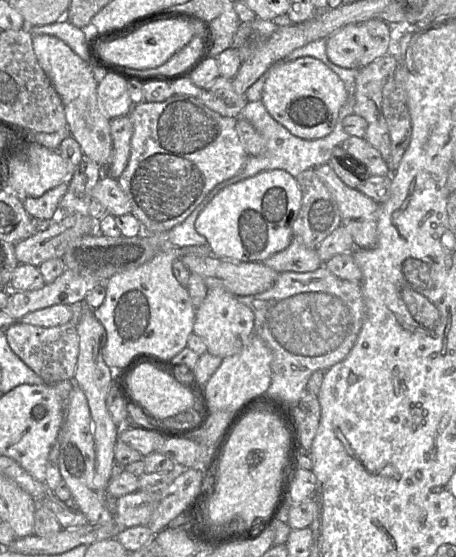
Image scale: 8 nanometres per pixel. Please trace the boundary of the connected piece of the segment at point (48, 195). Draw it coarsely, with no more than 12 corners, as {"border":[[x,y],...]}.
{"border":[[67,181],[38,198],[22,198],[26,212],[38,222],[61,214]]}

